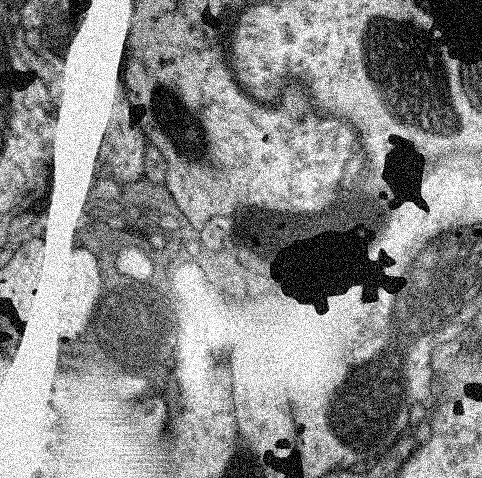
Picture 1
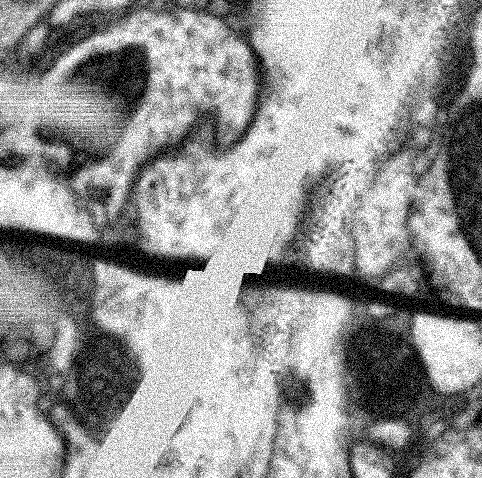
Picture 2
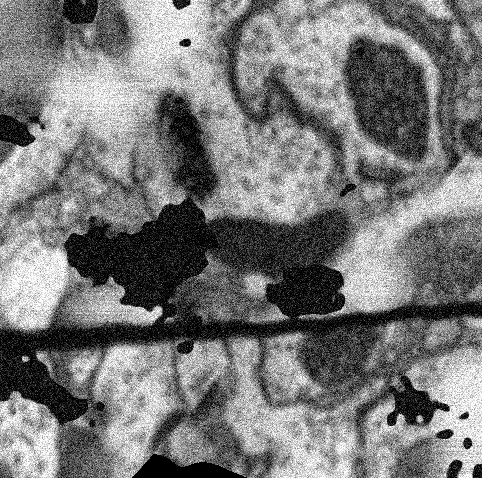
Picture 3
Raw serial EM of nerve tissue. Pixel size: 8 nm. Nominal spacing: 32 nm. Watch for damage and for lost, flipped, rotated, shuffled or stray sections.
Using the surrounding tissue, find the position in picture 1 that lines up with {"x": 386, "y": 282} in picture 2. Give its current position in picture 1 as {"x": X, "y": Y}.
{"x": 118, "y": 188}

